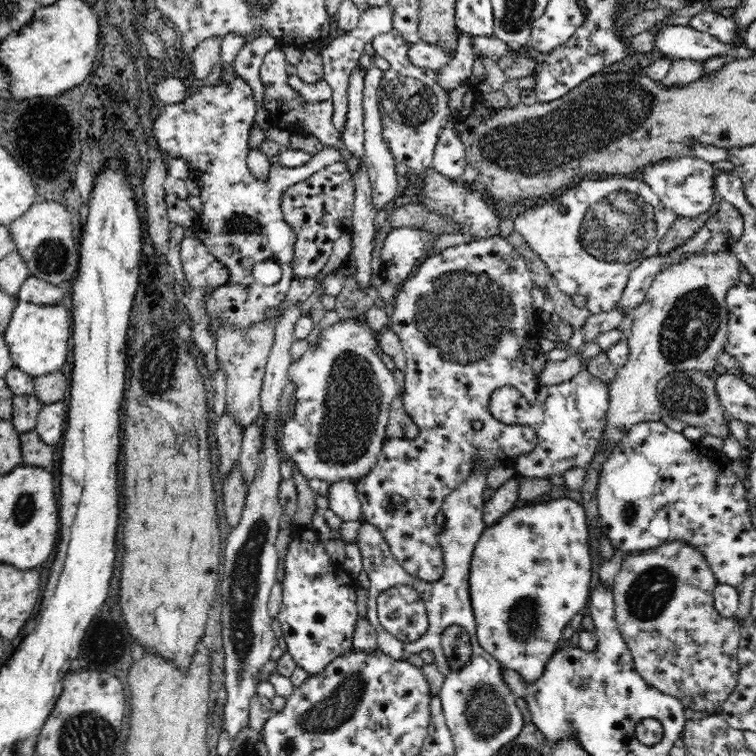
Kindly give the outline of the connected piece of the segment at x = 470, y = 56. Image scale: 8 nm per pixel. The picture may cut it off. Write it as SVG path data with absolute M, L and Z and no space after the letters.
M470 33L460 34L454 58L436 73L436 83L447 92L472 79L473 64L478 56L472 50L470 40Z

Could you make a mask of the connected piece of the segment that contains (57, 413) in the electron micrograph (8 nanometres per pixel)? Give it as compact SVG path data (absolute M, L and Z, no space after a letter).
M61 401L43 405L35 429L46 445L53 447L62 440L67 425L67 410L68 406Z

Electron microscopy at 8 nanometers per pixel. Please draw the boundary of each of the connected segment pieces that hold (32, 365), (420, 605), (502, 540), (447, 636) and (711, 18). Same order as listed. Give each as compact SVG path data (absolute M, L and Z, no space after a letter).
M19 301L4 332L4 339L8 343L15 366L33 378L58 372L68 356L70 322L71 313L64 305L37 305Z
M396 585L377 596L377 616L381 626L402 642L422 638L429 628L424 599L406 585Z
M560 498L558 500L547 501L543 504L535 506L524 506L516 508L510 513L506 513L506 517L502 518L493 526L485 527L482 532L482 537L478 540L475 547L472 561L470 561L470 600L472 609L477 623L476 639L478 643L489 655L492 655L498 662L510 670L515 670L520 673L522 679L526 683L532 682L542 676L542 671L554 653L559 650L563 644L562 632L566 626L570 625L571 620L580 612L585 612L587 602L589 601L591 590L590 582L592 582L592 567L590 556L590 546L588 545L588 527L587 520L591 512L586 510L582 505L576 503L570 498Z
M458 625L449 626L440 637L440 645L451 671L461 669L473 654L468 632Z
M700 12L696 14L688 26L698 32L710 34L722 43L732 43L738 36L736 22L733 18L724 18L715 12Z

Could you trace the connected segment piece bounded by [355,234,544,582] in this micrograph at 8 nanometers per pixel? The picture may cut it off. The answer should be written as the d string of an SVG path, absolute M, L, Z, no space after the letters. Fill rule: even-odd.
M499 234L486 239L475 238L466 244L445 248L441 253L428 257L419 264L418 271L410 280L402 284L402 289L398 290L394 296L394 309L389 317L387 329L394 331L402 343L402 348L406 353L406 370L405 391L403 392L402 402L405 411L419 428L418 437L413 440L400 438L386 438L380 454L378 454L378 462L376 466L370 470L370 473L362 480L355 484L358 492L358 497L361 503L362 521L370 523L376 527L386 540L390 547L391 554L394 555L396 561L400 563L402 570L408 574L425 580L426 582L434 582L440 580L445 569L443 563L443 551L439 544L439 533L436 533L435 518L437 513L441 511L442 504L458 486L466 482L470 476L470 471L473 469L476 461L484 463L486 470L493 468L494 465L502 465L514 467L515 458L521 454L528 454L534 450L537 445L537 434L532 427L528 425L509 425L500 422L493 418L490 412L489 404L491 394L502 387L514 387L522 393L523 398L529 404L535 404L539 391L536 373L532 369L532 360L537 355L541 337L542 326L544 322L540 318L540 314L533 307L532 290L535 286L532 275L525 261L525 258L510 244L506 239ZM479 420L483 425L480 430L472 428L472 422Z

